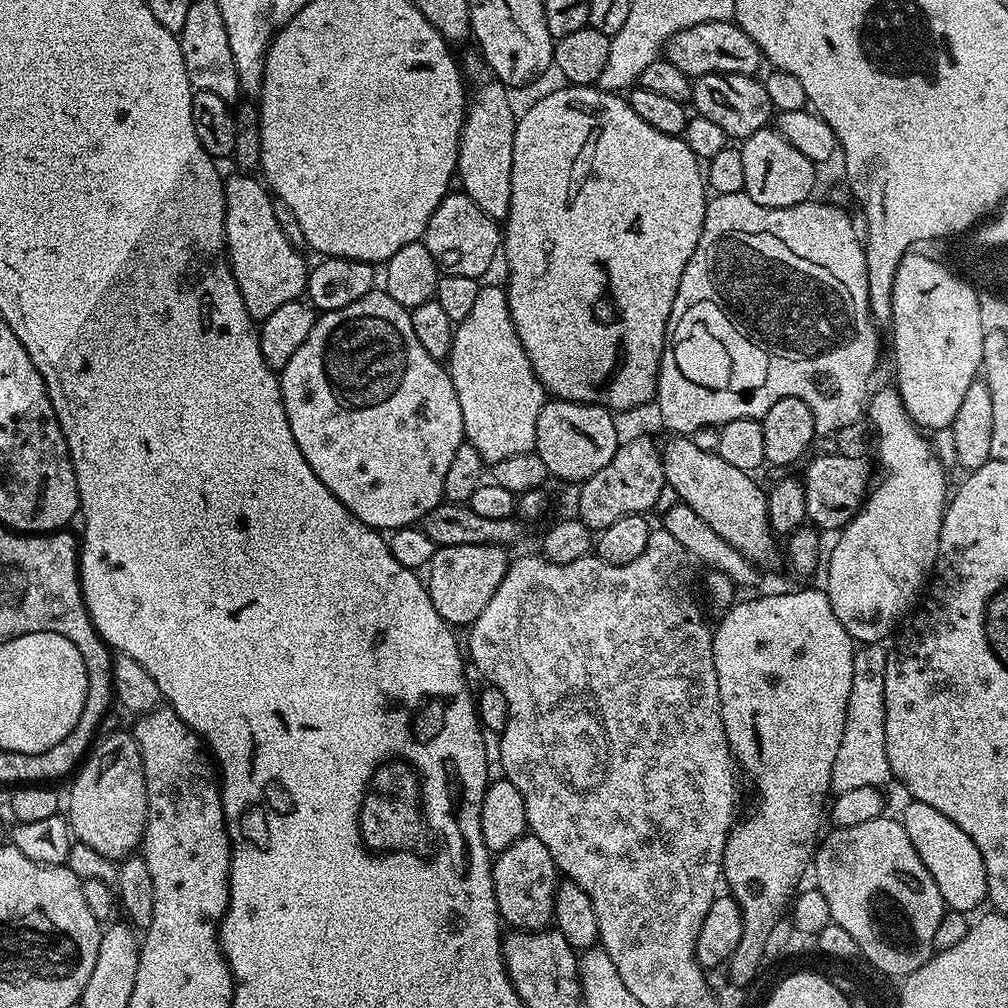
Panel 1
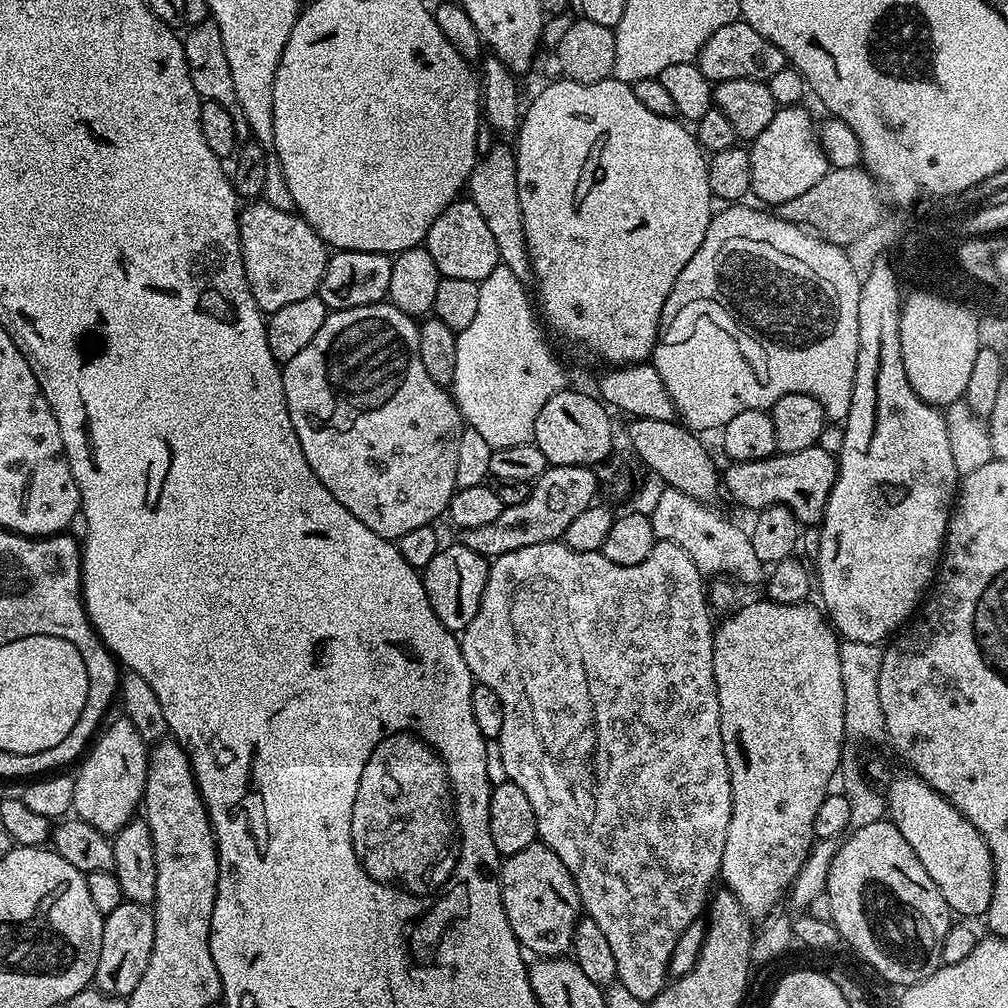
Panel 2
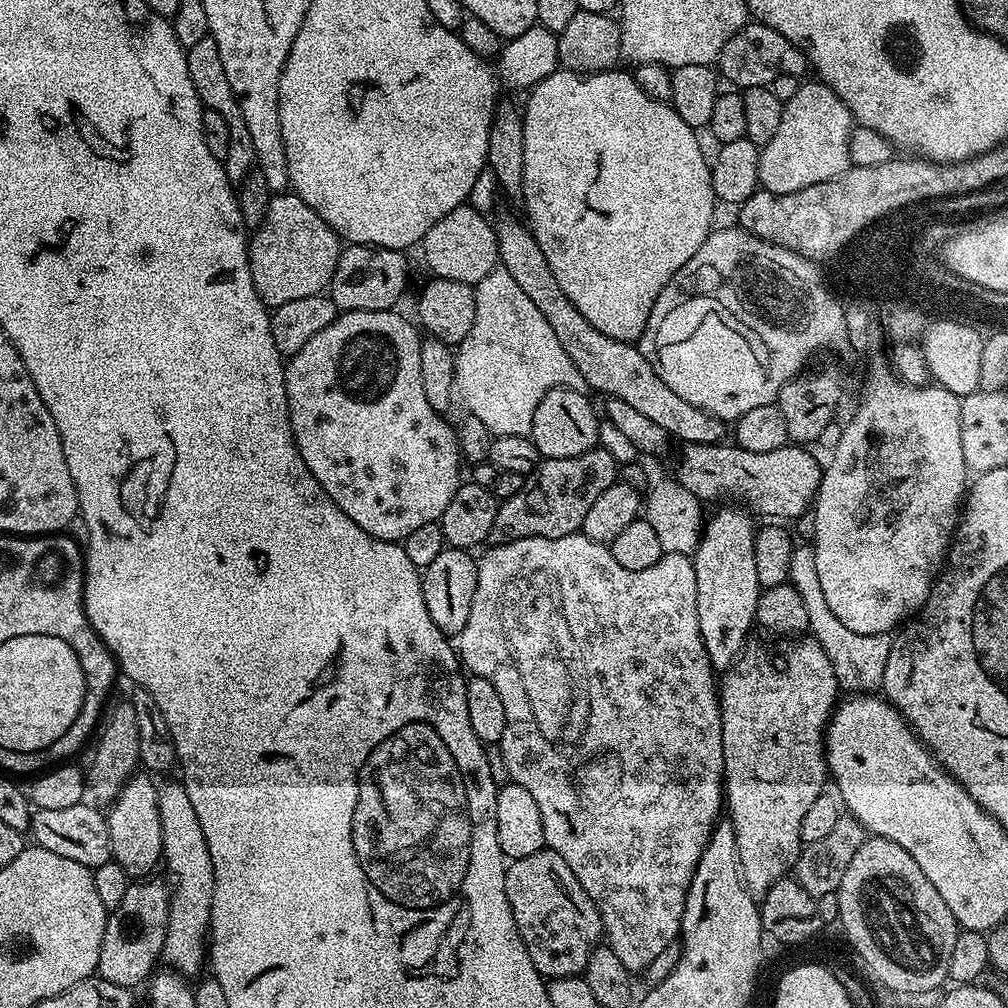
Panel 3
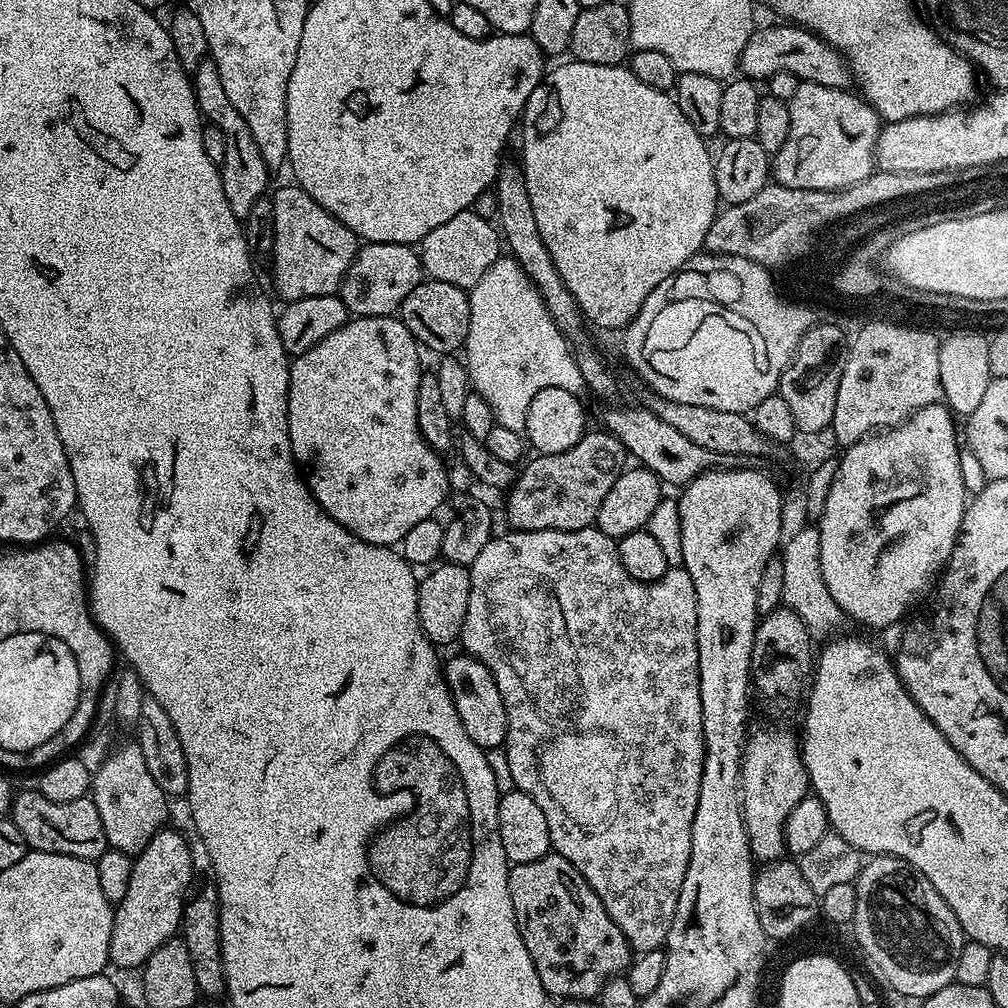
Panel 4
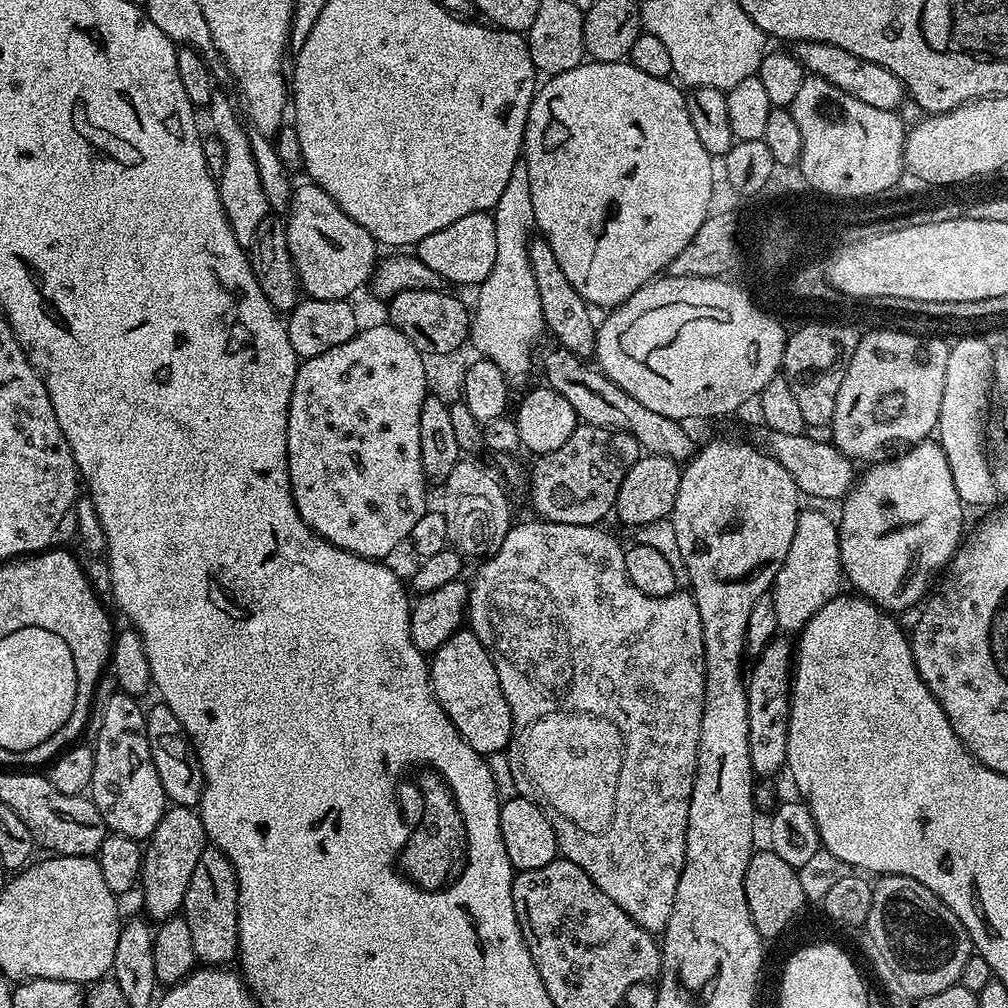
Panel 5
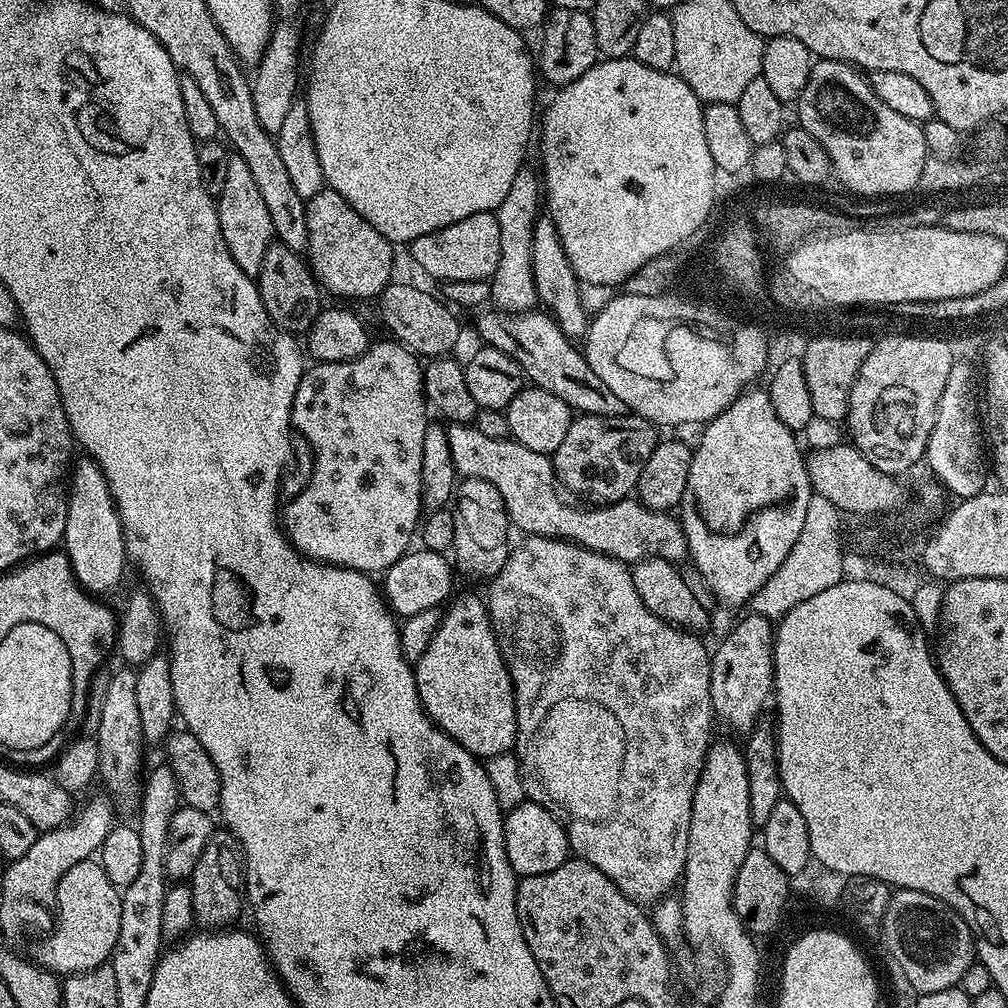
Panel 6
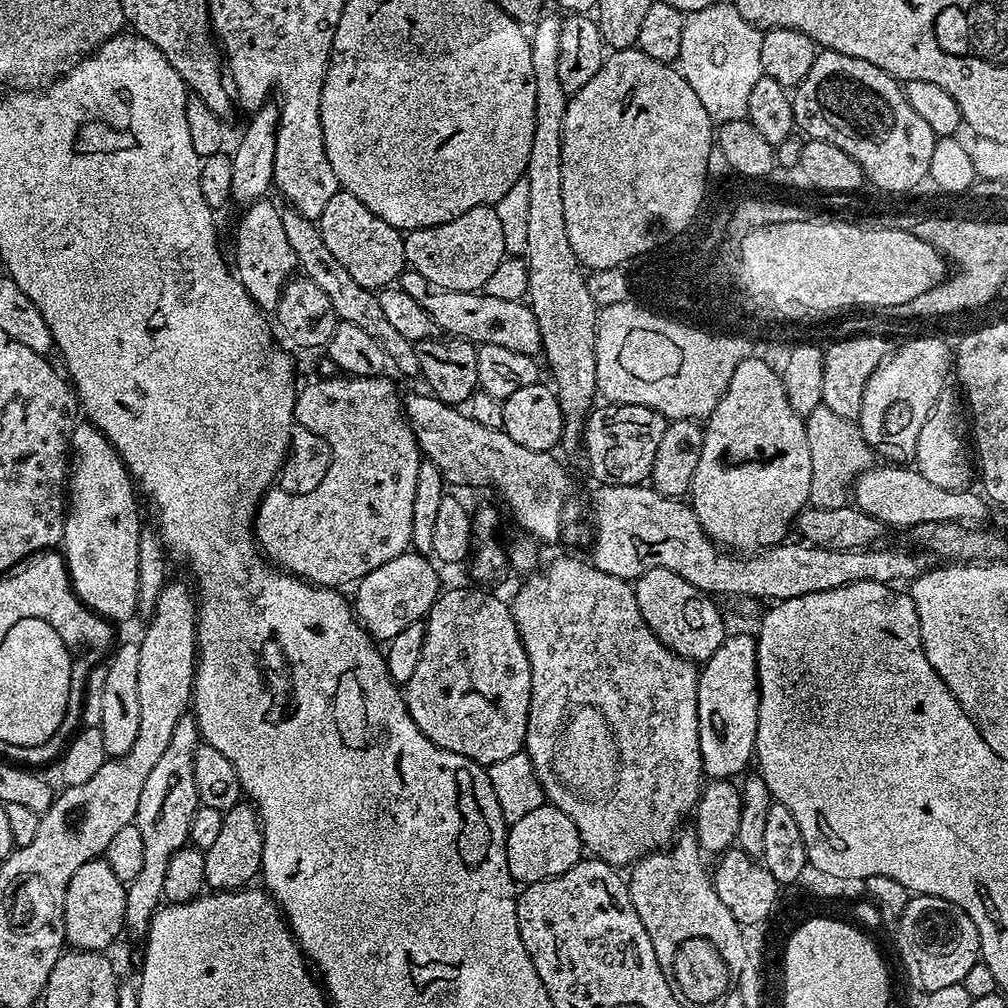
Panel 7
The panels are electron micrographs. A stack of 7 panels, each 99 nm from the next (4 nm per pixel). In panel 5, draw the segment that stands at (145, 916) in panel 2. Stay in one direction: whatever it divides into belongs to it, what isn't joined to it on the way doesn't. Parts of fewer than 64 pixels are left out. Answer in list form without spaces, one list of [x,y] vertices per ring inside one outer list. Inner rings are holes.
[[[172,806],[158,822],[154,834],[144,848],[144,864],[140,868],[139,887],[144,887],[144,908],[152,922],[169,920],[183,909],[186,890],[190,886],[190,874],[202,857],[210,841],[200,821],[199,811]]]

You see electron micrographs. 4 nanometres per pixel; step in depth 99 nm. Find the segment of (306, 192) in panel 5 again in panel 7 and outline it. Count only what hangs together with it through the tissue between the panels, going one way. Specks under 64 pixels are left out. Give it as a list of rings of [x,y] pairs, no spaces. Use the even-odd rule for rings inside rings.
[[[338,190],[330,202],[326,202],[326,210],[322,210],[318,221],[322,234],[322,242],[330,249],[330,254],[342,262],[342,266],[358,282],[358,286],[366,286],[373,290],[395,285],[405,271],[404,236],[401,229],[382,222],[354,194]]]

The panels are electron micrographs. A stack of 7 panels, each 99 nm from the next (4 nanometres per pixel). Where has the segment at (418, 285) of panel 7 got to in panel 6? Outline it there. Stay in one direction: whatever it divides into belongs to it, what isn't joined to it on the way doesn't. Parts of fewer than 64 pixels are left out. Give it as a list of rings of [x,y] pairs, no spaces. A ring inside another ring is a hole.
[[[480,310],[475,313],[476,332],[489,348],[502,350],[518,362],[525,377],[535,387],[545,388],[554,398],[562,398],[566,406],[585,416],[623,416],[626,409],[622,398],[612,393],[594,374],[588,357],[573,341],[562,334],[556,319],[544,310],[501,312]]]

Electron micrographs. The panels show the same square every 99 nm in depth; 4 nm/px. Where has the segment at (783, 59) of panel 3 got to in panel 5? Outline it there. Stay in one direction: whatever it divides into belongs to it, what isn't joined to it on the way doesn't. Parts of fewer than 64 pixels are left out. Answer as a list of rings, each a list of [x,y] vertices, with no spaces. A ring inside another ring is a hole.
[[[802,40],[795,45],[794,55],[798,58],[798,62],[802,62],[805,73],[822,77],[834,86],[838,86],[838,90],[858,98],[858,102],[866,102],[866,106],[896,112],[904,96],[906,100],[904,81],[899,80],[890,69],[850,54],[850,50],[842,50],[840,46],[830,46],[826,42]]]

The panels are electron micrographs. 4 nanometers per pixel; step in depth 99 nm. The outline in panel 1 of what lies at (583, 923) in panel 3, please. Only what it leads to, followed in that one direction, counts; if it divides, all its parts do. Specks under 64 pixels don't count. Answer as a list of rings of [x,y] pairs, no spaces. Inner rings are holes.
[[[525,834],[506,846],[492,861],[492,885],[501,921],[516,930],[544,930],[553,923],[556,910],[558,869],[550,850],[537,836]]]

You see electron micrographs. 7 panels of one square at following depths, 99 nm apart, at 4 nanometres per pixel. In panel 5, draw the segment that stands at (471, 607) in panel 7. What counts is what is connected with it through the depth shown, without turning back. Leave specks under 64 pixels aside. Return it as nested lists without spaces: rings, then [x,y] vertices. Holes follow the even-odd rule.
[[[471,630],[455,632],[450,638],[446,638],[446,642],[442,642],[438,651],[431,653],[430,679],[432,693],[442,706],[442,710],[450,718],[450,722],[454,722],[458,734],[462,734],[464,741],[475,752],[487,758],[495,752],[504,752],[507,749],[512,737],[510,706],[506,702],[506,694],[502,694],[502,686],[498,682],[498,670],[490,658],[490,654],[482,646],[482,642],[478,642],[478,638]]]

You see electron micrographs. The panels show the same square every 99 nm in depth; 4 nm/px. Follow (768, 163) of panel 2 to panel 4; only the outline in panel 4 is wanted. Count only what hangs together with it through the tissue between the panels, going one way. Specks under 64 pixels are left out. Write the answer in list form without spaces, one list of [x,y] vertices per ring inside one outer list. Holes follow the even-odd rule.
[[[821,84],[798,86],[798,94],[788,104],[790,134],[770,160],[770,176],[775,183],[798,190],[849,188],[872,175],[876,165],[876,143],[882,127],[871,104],[851,91]]]

